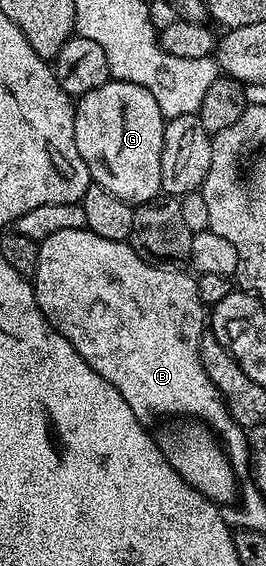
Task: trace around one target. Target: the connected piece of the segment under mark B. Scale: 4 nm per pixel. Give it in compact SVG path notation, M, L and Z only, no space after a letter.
M86 226L78 230L58 230L58 234L50 234L50 238L39 241L39 245L38 266L30 278L30 283L36 291L38 306L44 311L46 319L56 327L58 334L62 334L62 338L66 338L66 342L70 342L70 346L74 346L74 350L78 350L78 354L82 354L84 361L98 374L102 374L102 378L106 378L106 382L110 382L110 386L114 386L114 390L118 390L118 394L122 394L122 398L126 398L126 406L130 406L130 410L134 410L134 414L140 421L160 420L163 416L195 418L212 432L228 436L228 444L232 444L232 456L236 456L236 464L240 464L240 468L244 468L244 445L250 442L249 433L230 418L228 407L225 406L214 382L210 382L210 374L206 374L200 361L200 339L206 331L206 306L198 298L196 276L187 271L185 271L186 273L176 272L180 270L172 266L161 266L159 263L149 262L135 252L131 243L102 238Z

